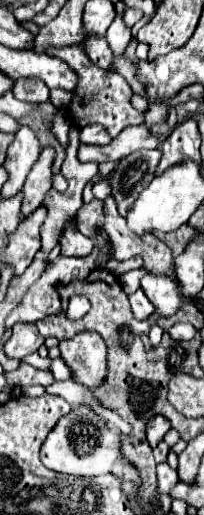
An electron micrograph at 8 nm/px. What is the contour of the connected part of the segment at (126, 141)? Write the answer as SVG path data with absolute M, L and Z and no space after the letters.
M136 125L124 129L118 137L112 139L112 143L98 147L98 145L80 145L78 159L80 161L120 161L126 155L138 151L138 149L154 149L158 145L156 137L146 129L146 125Z

